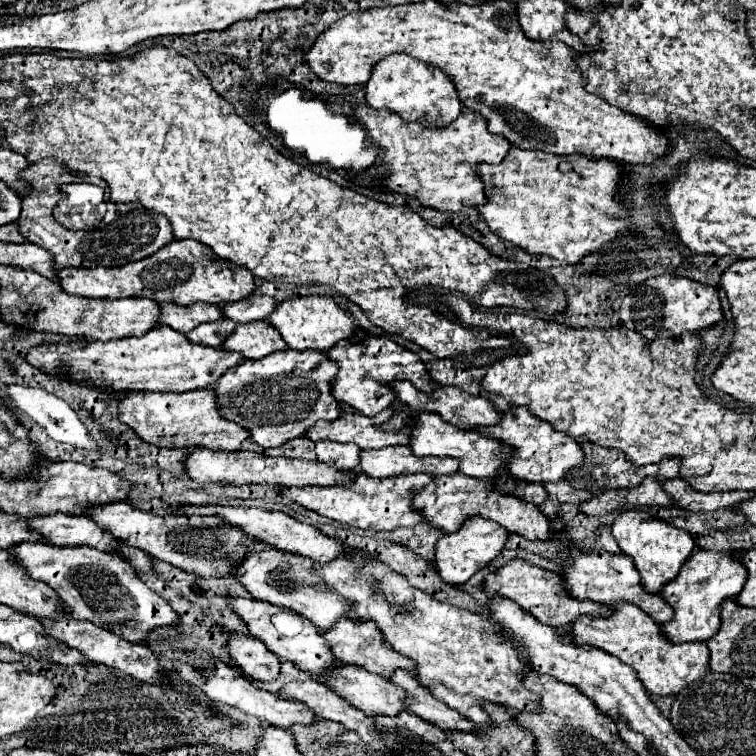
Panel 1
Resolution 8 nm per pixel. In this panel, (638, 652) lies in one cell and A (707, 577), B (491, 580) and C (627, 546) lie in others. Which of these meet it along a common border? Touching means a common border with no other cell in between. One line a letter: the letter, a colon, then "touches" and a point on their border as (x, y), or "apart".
A: touches (679, 642)
B: touches (592, 617)
C: apart

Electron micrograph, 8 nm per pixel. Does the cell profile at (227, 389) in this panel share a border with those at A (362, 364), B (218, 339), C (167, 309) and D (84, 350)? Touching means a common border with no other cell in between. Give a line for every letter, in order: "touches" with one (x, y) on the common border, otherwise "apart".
A: touches (334, 377)
B: apart
C: apart
D: touches (225, 372)

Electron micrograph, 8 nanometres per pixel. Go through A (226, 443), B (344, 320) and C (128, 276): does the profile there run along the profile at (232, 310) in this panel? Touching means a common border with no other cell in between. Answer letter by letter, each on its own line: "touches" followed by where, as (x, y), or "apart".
A: apart
B: touches (272, 311)
C: touches (237, 300)

